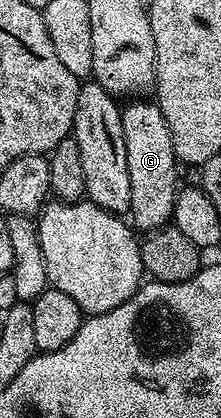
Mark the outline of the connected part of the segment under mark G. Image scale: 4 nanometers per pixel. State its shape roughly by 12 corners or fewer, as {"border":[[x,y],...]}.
{"border":[[152,100],[121,109],[131,225],[170,224],[179,162]]}

